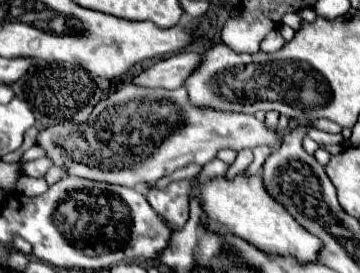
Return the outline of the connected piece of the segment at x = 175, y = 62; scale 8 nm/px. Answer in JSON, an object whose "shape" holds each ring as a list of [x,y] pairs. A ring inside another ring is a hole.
{"shape":[[[182,51],[168,59],[162,59],[154,63],[150,69],[142,71],[134,77],[136,85],[144,87],[166,87],[166,89],[178,89],[186,83],[186,77],[200,65],[202,55],[194,51]]]}

